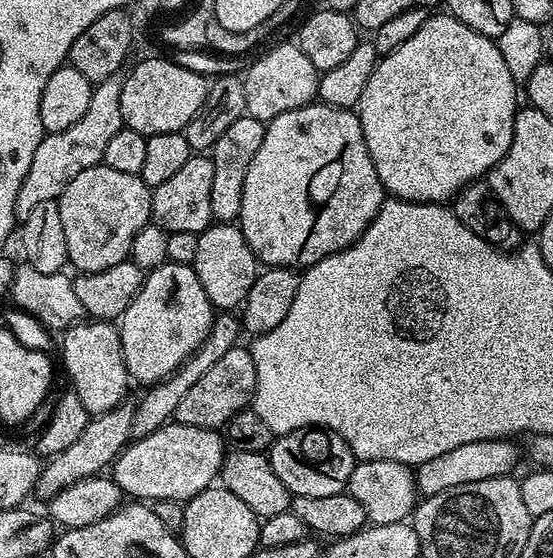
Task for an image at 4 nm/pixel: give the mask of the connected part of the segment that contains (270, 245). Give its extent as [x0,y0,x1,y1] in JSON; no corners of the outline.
[238,103,386,271]

